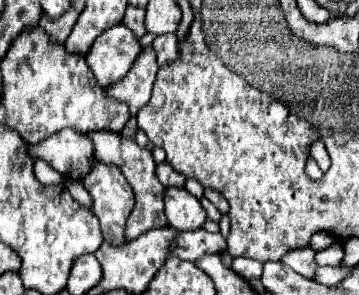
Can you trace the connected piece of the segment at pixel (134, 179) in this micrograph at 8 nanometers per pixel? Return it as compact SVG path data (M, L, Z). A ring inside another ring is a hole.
M89 132L89 138L93 140L93 146L95 146L95 158L105 162L105 164L117 166L125 174L127 182L131 184L131 188L135 192L135 210L131 212L131 216L127 220L125 236L129 240L133 240L133 238L137 238L139 234L145 234L151 228L167 226L167 220L165 220L165 214L163 214L163 194L165 194L165 188L157 180L157 174L155 174L155 166L157 164L153 160L151 152L147 148L141 148L135 140L125 140L119 134Z

